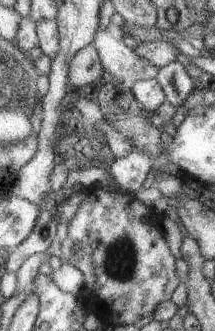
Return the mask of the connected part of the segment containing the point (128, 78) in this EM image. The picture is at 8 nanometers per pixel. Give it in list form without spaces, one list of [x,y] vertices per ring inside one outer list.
[[[108,24],[100,26],[94,42],[107,78],[121,81],[126,85],[134,85],[143,80],[157,79],[160,67],[141,58],[125,44],[125,32],[121,26]]]

